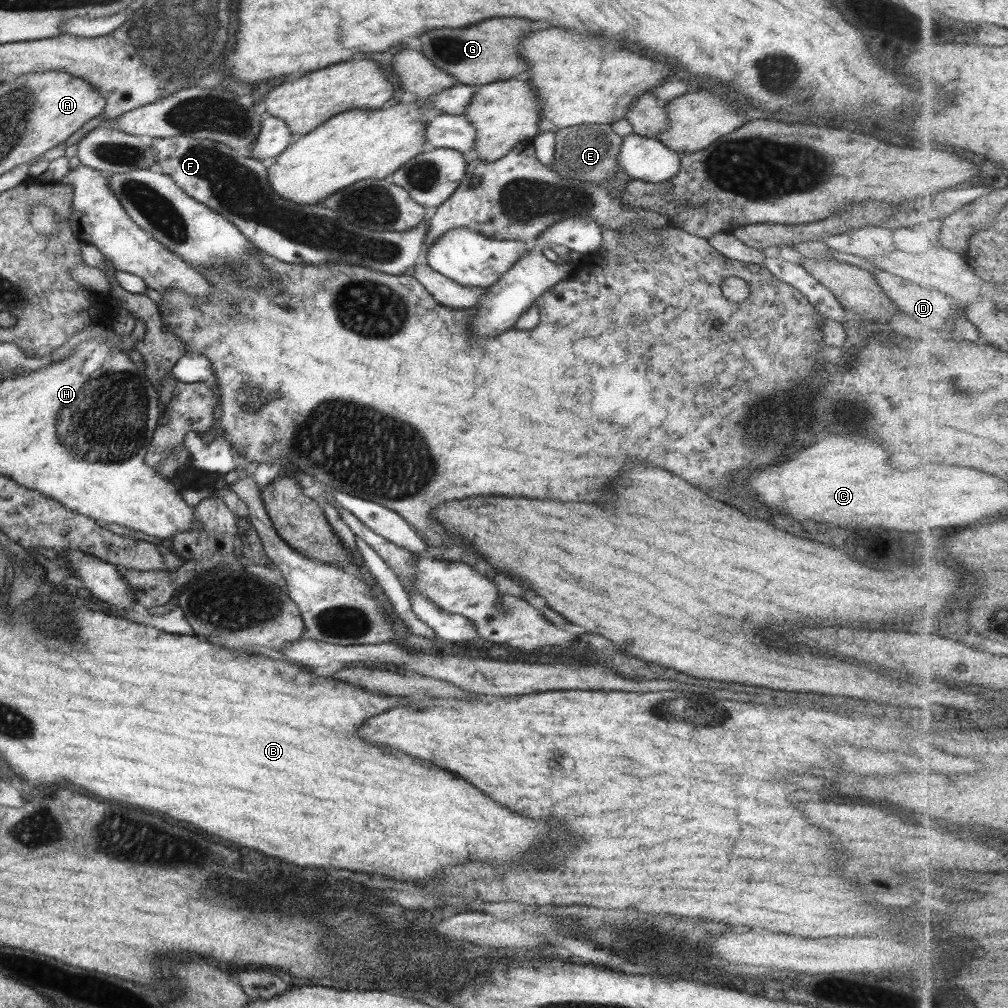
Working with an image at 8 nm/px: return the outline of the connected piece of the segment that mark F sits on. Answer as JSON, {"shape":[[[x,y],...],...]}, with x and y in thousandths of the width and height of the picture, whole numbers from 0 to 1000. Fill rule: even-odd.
{"shape":[[[169,135],[146,139],[155,155],[154,168],[169,175],[188,196],[212,208],[235,225],[235,228],[253,246],[282,262],[318,264],[318,262],[344,262],[358,264],[389,274],[409,273],[412,262],[419,258],[420,239],[427,211],[413,225],[400,230],[374,230],[356,226],[343,220],[334,211],[305,202],[283,200],[269,190],[269,214],[265,200],[264,168],[259,160],[225,147],[218,141]],[[253,175],[253,185],[251,185]]]}

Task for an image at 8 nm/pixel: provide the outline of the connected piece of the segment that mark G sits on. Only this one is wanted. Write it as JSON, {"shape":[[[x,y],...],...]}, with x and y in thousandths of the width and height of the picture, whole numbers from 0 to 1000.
{"shape":[[[487,18],[463,28],[436,28],[422,32],[418,40],[421,58],[430,65],[449,75],[454,82],[474,86],[493,80],[500,80],[521,71],[521,60],[513,56],[513,44],[517,36],[527,32],[523,20],[515,18]]]}

